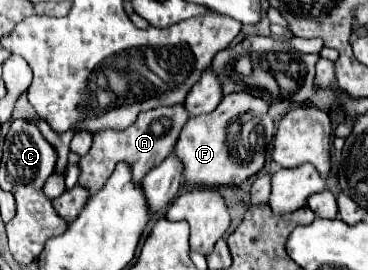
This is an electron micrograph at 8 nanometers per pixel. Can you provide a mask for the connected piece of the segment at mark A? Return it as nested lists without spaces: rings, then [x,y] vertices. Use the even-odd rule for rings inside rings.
[[[177,103],[171,107],[157,107],[151,111],[143,111],[141,115],[137,115],[135,123],[131,123],[129,129],[123,129],[123,131],[105,129],[105,131],[95,133],[89,153],[83,155],[79,161],[79,165],[81,165],[79,185],[87,187],[93,195],[95,191],[99,191],[105,185],[105,181],[109,179],[109,175],[113,173],[113,169],[119,161],[129,163],[133,167],[133,179],[141,181],[157,163],[161,163],[173,151],[187,119],[189,119],[189,113],[185,111],[183,103]]]

